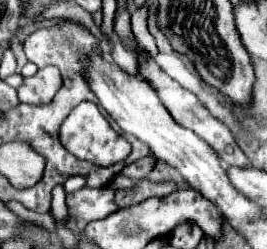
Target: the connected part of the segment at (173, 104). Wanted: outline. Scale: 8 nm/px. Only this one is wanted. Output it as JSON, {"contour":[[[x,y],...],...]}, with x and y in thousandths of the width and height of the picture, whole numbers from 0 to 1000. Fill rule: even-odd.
{"contour":[[[528,225],[528,289],[536,289],[543,321],[566,329],[566,337],[588,353],[588,378],[596,378],[603,410],[610,410],[618,434],[640,450],[640,466],[655,474],[655,490],[678,498],[678,506],[693,506],[693,514],[708,514],[708,522],[723,522],[723,530],[730,530],[745,554],[760,554],[790,594],[805,594],[805,610],[820,618],[820,643],[828,643],[835,667],[888,667],[888,675],[925,675],[925,667],[933,667],[933,635],[910,618],[910,602],[903,602],[895,578],[880,570],[880,554],[873,554],[873,538],[858,530],[858,514],[850,514],[843,498],[828,498],[813,474],[798,474],[790,450],[745,410],[745,394],[738,394],[723,369],[678,353],[648,313],[633,313],[610,281],[596,281],[596,265],[588,265],[573,241],[543,241],[536,225]]]}

